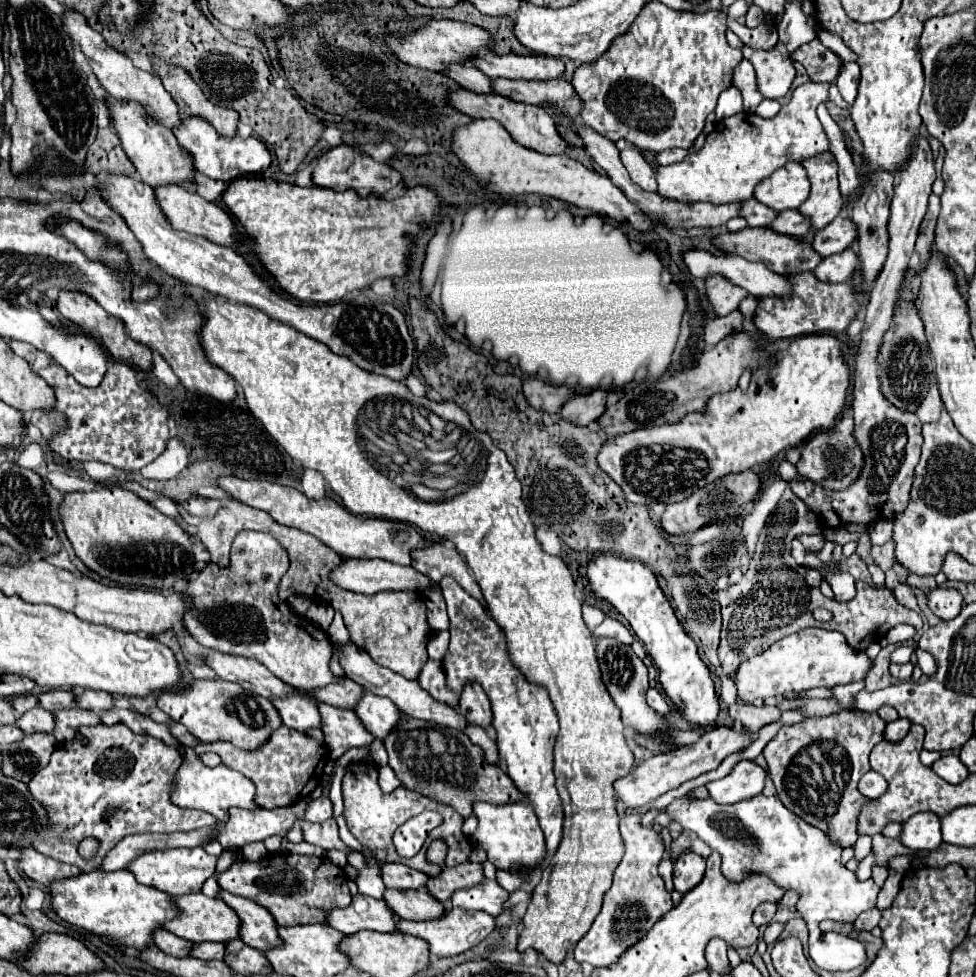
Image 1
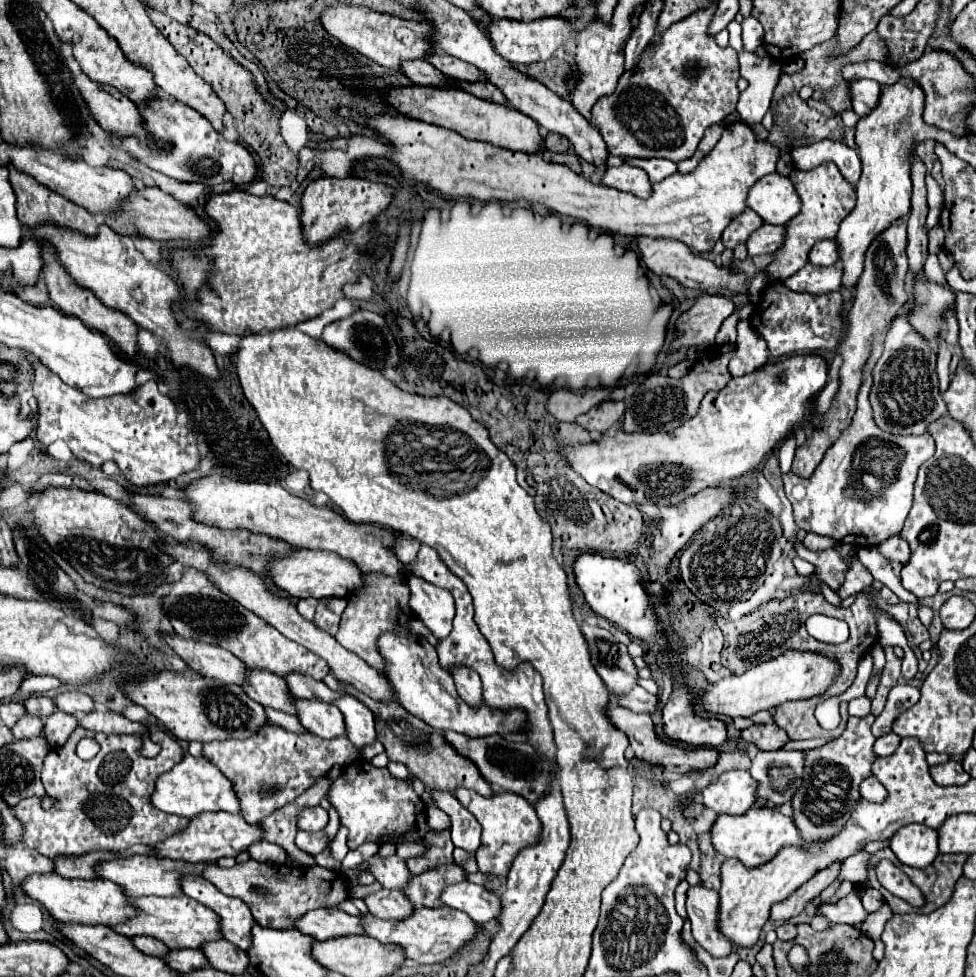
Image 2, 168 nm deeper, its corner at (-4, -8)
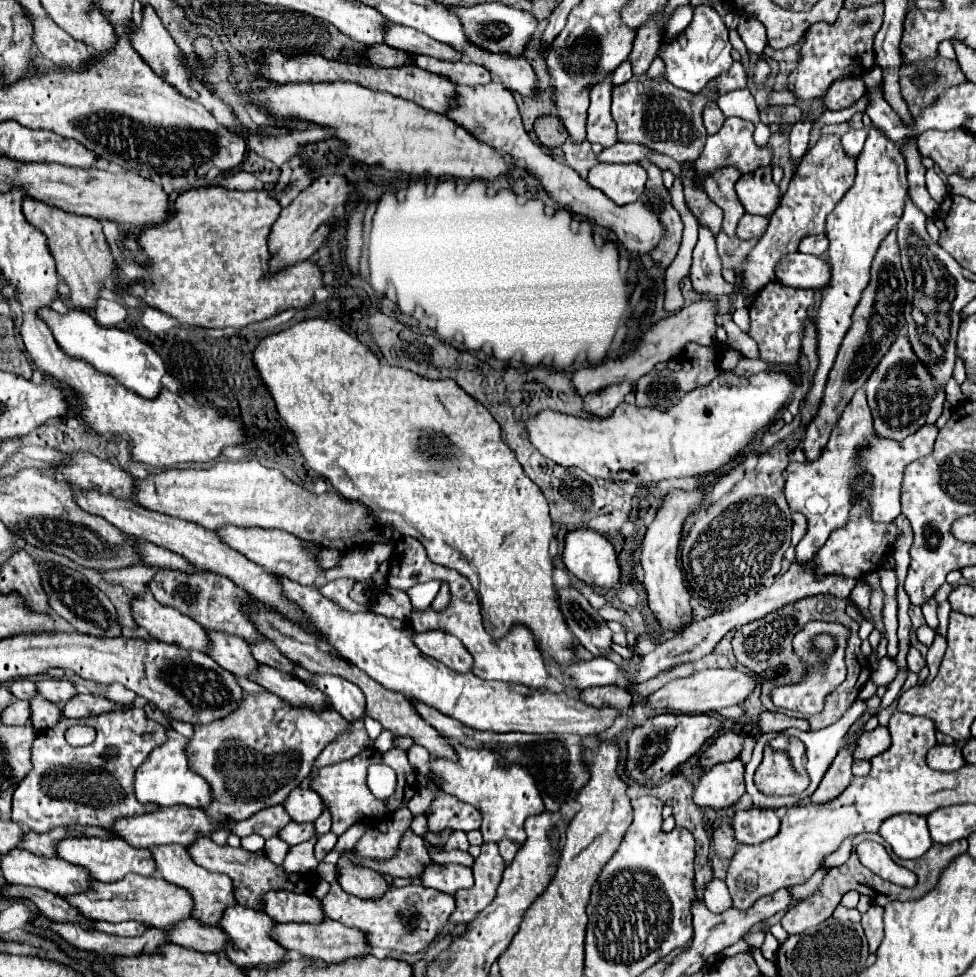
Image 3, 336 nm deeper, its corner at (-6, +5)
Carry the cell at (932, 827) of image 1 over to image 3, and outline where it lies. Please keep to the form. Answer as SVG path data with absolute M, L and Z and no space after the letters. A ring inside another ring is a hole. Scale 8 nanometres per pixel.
M895 814L881 824L879 834L899 858L921 858L933 846L925 818L919 814Z

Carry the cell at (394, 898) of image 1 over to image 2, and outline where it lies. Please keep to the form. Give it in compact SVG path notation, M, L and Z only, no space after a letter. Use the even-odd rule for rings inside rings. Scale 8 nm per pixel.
M381 889L377 893L363 897L363 901L365 901L369 913L379 919L403 919L413 909L411 901L407 901L407 897L403 897L401 891Z

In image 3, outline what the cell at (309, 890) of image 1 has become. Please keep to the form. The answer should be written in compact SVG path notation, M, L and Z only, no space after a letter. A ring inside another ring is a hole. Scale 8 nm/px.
M203 838L197 840L197 844L191 844L189 848L191 858L207 868L209 872L221 872L227 874L233 880L233 888L235 888L235 898L241 906L247 908L257 908L263 910L263 896L269 890L289 890L289 892L311 892L311 878L307 874L287 874L283 870L283 866L277 866L275 862L271 862L265 852L247 852L243 848L231 848L231 846L217 846L211 838Z

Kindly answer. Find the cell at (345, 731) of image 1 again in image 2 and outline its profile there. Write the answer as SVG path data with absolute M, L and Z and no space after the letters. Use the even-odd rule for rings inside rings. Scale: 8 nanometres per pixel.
M295 699L295 709L297 709L297 719L299 723L313 735L331 739L345 735L345 725L343 725L343 715L335 705L319 701L319 699Z

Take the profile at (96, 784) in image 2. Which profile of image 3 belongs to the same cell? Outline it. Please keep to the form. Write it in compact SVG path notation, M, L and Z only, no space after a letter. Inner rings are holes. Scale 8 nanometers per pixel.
M137 706L133 708L123 708L119 712L107 712L99 716L89 716L89 718L79 718L79 720L65 720L61 718L55 728L47 728L37 734L33 748L31 748L31 762L33 768L27 774L27 778L17 786L13 794L13 820L17 824L23 824L25 828L33 832L49 832L53 828L69 828L69 826L99 826L105 830L111 830L111 824L121 820L121 818L131 818L139 814L149 814L155 812L159 806L157 804L141 804L133 796L133 776L137 772L137 766L141 766L153 748L159 748L161 742L165 742L165 728L149 720L145 712ZM73 724L87 724L97 730L97 738L93 744L75 748L69 746L65 740L65 730Z

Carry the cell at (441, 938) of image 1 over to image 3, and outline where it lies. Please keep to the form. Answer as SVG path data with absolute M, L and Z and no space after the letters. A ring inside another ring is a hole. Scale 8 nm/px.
M320 862L317 874L331 886L329 894L321 900L325 916L345 926L363 930L371 946L379 946L385 950L399 950L409 954L425 950L435 940L439 930L449 922L449 916L455 908L455 896L425 888L421 884L409 884L405 888L397 888L391 884L391 890L385 896L377 900L363 900L347 894L337 884L336 865Z

